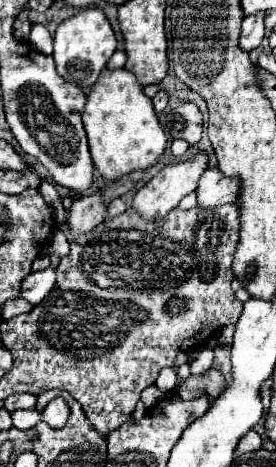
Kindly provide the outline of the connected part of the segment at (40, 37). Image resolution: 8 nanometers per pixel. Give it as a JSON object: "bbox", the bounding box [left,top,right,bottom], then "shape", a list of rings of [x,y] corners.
{"bbox":[30,24,52,54],"shape":[[[32,24],[30,42],[32,42],[34,48],[40,50],[42,54],[52,54],[52,34],[46,30],[46,26],[42,26],[42,24]]]}

